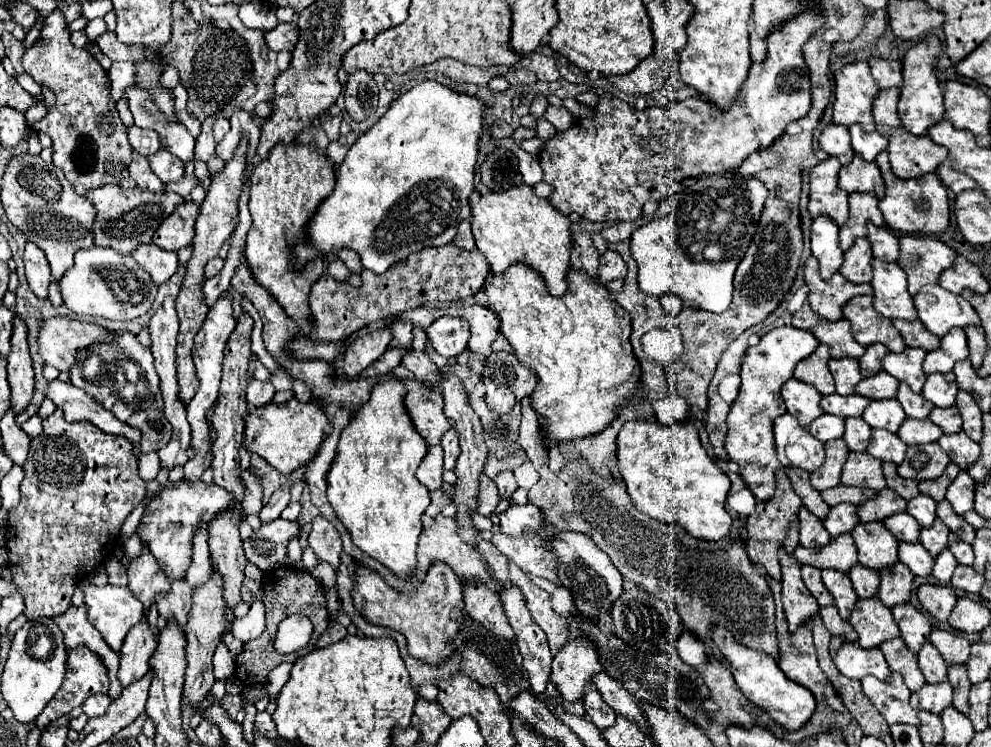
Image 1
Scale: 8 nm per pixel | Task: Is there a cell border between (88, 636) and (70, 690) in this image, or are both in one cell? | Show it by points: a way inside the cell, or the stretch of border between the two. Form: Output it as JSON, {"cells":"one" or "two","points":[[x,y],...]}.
{"cells":"two","points":[[68,648],[85,646],[99,655],[100,660],[103,660],[105,667],[107,667],[107,675],[110,681],[108,695]]}

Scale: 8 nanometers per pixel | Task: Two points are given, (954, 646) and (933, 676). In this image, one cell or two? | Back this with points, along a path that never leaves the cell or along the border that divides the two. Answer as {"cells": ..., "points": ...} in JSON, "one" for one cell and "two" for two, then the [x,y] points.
{"cells":"two","points":[[929,640],[937,648],[937,651],[939,651],[941,657],[943,657],[943,659],[945,659],[945,661],[948,663],[948,666]]}

